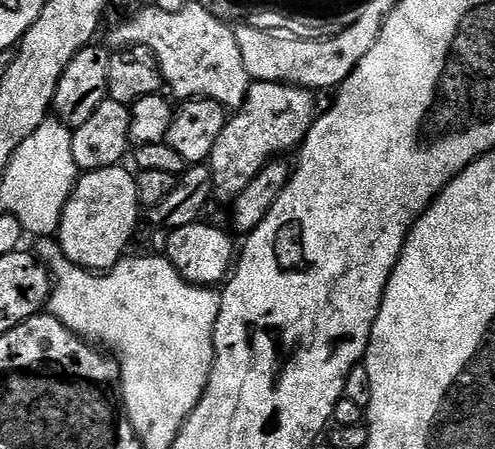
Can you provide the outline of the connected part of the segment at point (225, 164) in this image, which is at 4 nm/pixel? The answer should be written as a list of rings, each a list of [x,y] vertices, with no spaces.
[[[253,81],[245,102],[227,119],[212,154],[208,167],[214,183],[213,195],[232,202],[264,170],[264,166],[275,158],[285,157],[302,147],[310,127],[320,115],[320,107],[314,101],[315,93],[308,88],[295,88],[293,84]]]

